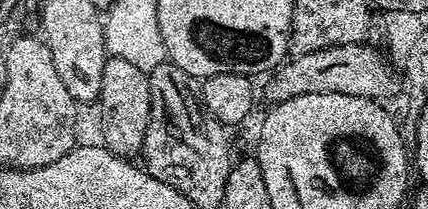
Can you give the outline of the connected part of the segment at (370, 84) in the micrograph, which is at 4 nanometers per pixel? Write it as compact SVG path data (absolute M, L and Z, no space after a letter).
M360 44L358 46L326 46L323 50L318 50L317 52L309 52L308 54L296 54L294 56L288 57L284 62L280 65L275 67L274 70L271 71L269 77L266 79L267 87L262 87L261 94L268 98L268 103L274 104L276 102L284 102L285 100L293 100L297 96L309 96L310 94L344 94L345 96L361 96L362 98L373 98L376 100L383 100L383 97L386 96L387 93L390 92L391 89L396 89L397 86L397 78L394 74L391 75L390 70L387 68L389 67L389 62L386 57L382 54L379 55L377 51L371 47L371 44Z

